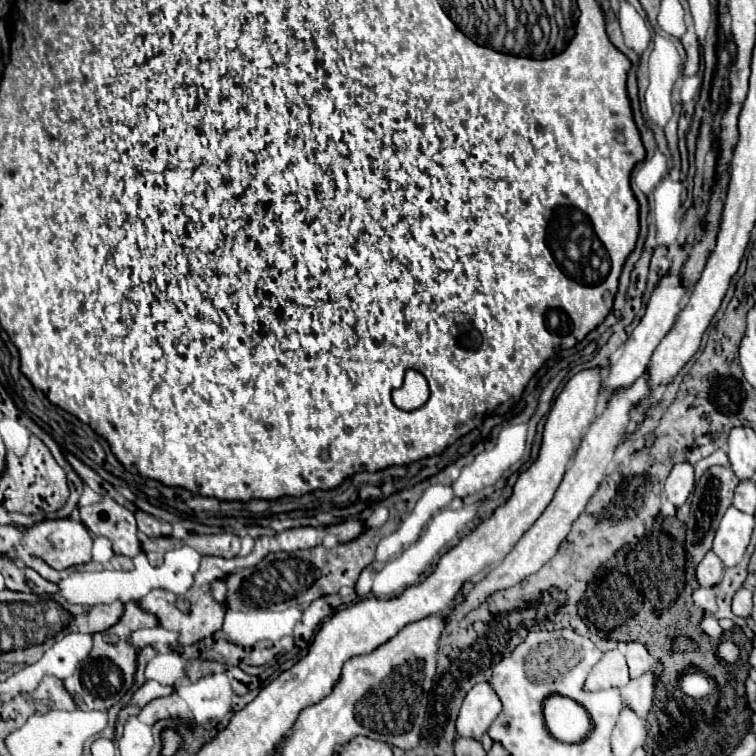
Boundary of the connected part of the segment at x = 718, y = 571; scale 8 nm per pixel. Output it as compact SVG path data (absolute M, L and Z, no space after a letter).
M710 551L710 553L700 561L700 565L696 567L696 579L698 579L698 585L700 585L700 587L712 587L712 585L718 585L718 583L722 581L722 573L724 573L722 561Z

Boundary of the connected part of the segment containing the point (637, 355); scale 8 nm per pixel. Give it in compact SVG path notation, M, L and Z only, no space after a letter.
M672 273L670 277L662 277L658 287L654 289L652 297L650 297L650 303L646 307L646 315L642 317L640 325L630 333L628 341L622 345L620 353L616 351L612 357L610 357L610 363L608 363L608 369L606 369L606 375L602 377L602 393L600 393L600 405L608 403L612 399L614 393L618 393L620 389L628 389L644 371L646 371L646 365L654 353L654 349L658 347L658 341L662 341L662 337L670 331L670 327L674 325L680 309L682 309L682 303L684 303L684 297L686 297L686 289L680 285L680 275L678 273Z

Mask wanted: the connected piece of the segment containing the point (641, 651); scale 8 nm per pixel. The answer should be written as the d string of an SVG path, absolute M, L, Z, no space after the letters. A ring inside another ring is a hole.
M636 641L626 643L626 661L628 661L630 679L638 679L646 671L650 671L650 655L642 643Z

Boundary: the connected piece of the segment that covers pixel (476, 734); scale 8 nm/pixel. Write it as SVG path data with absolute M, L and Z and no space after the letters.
M476 683L468 691L460 707L456 719L456 733L460 737L474 737L476 741L480 741L500 711L502 703L490 683Z

